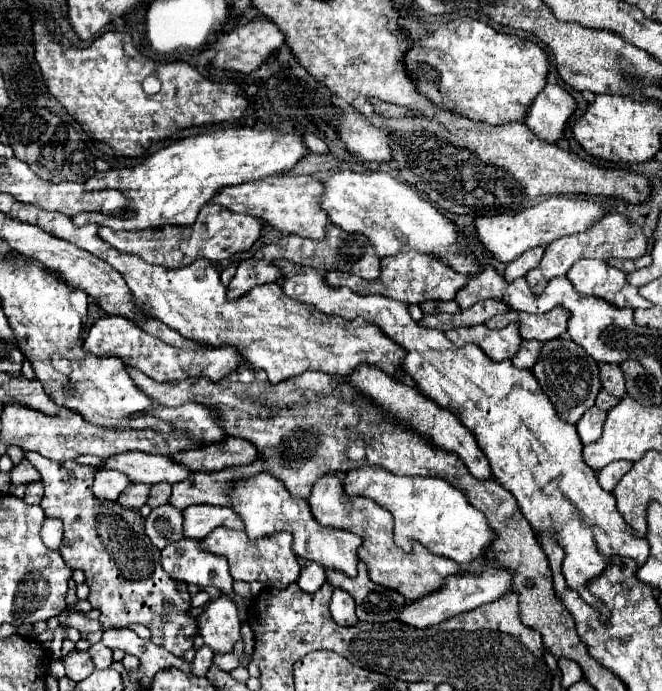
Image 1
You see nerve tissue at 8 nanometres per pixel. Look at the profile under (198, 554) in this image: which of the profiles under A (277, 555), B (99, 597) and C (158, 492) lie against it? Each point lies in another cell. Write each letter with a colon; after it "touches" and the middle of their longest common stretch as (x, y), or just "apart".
A: touches (219, 555)
B: touches (168, 573)
C: apart

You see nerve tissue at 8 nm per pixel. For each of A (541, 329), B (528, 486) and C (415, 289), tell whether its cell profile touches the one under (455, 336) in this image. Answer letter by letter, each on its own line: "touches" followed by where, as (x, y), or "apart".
A: touches (518, 329)
B: touches (478, 348)
C: apart

